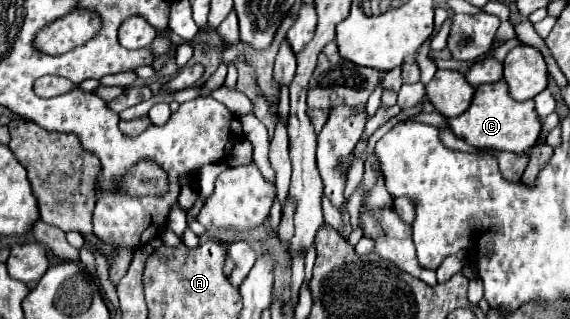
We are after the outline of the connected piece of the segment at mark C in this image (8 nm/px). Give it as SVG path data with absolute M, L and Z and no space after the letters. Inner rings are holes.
M504 81L488 83L476 89L472 105L458 117L448 119L450 129L456 137L468 141L478 149L490 151L510 151L510 153L526 153L538 141L542 123L534 109L534 101L514 101L508 95L508 87Z

